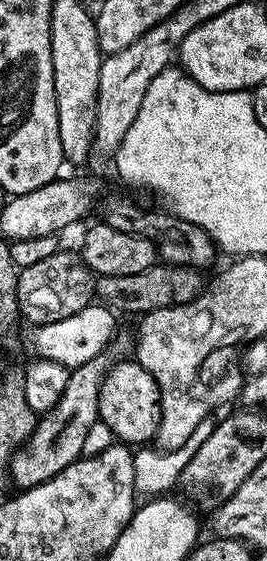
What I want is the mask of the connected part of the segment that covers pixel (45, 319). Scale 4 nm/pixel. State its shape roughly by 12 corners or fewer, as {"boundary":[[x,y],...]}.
{"boundary":[[57,251],[16,275],[16,308],[39,327],[93,304],[83,256]]}

